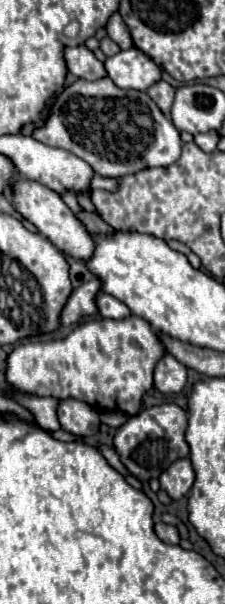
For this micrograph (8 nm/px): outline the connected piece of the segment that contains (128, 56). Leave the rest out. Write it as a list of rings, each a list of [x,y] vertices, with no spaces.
[[[136,47],[128,51],[120,51],[114,57],[108,57],[104,65],[108,77],[122,89],[146,91],[162,77],[156,63],[152,63],[152,59],[148,59],[148,55],[144,55]]]

